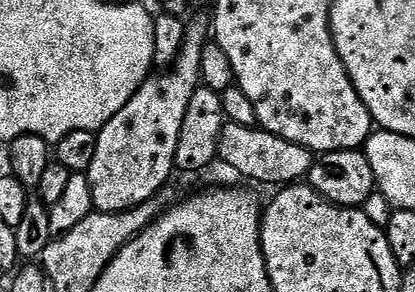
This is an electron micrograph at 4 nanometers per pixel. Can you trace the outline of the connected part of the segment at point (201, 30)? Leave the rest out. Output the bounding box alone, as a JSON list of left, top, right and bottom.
[87,17,209,213]

